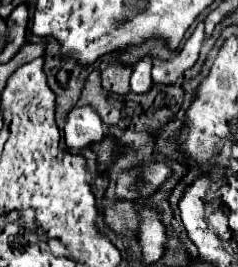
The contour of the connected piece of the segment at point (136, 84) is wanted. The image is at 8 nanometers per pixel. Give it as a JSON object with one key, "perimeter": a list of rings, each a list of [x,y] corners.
{"perimeter":[[[147,54],[145,58],[141,58],[133,70],[131,76],[131,92],[143,94],[151,88],[151,54]]]}

